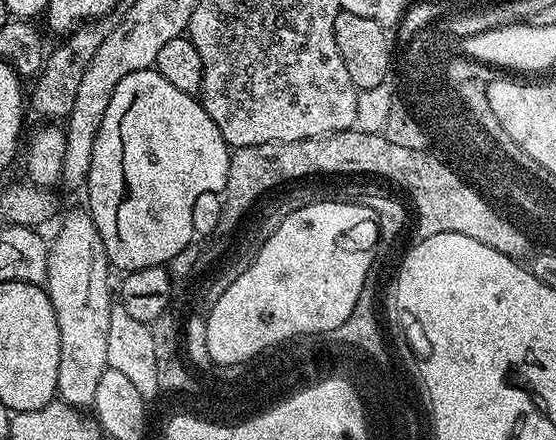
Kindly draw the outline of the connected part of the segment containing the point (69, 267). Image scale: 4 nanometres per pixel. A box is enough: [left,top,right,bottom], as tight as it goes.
[44,209,116,409]

